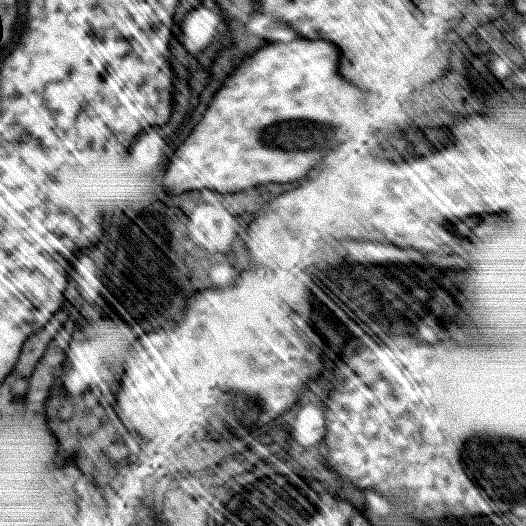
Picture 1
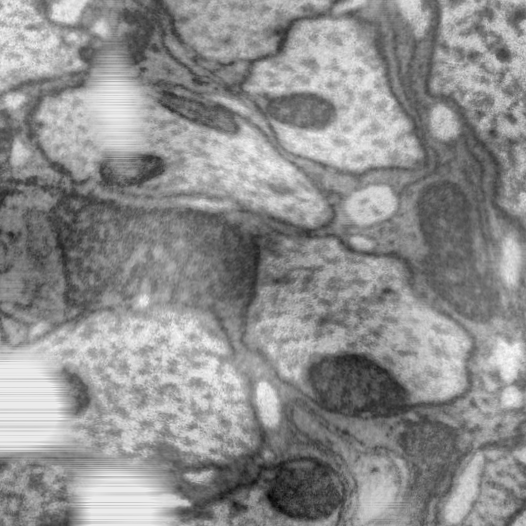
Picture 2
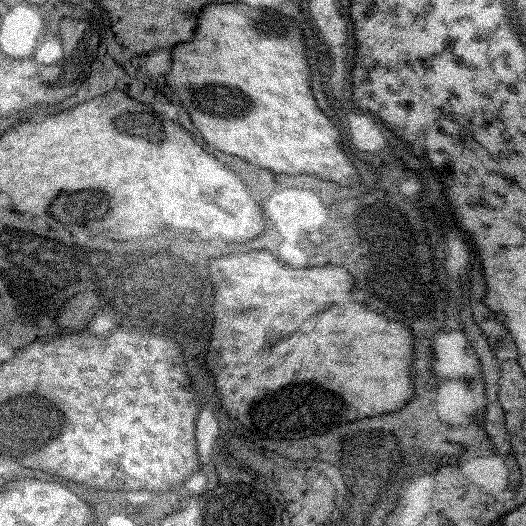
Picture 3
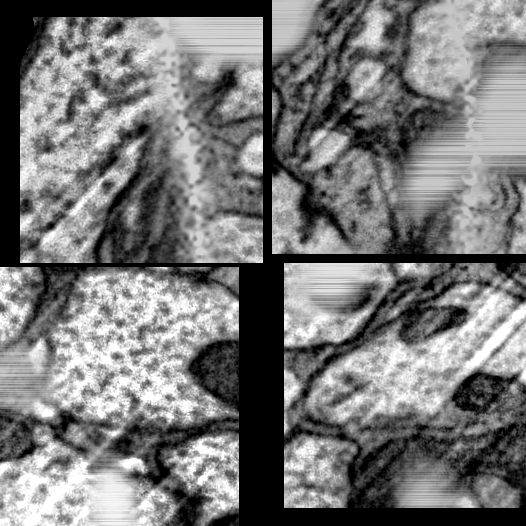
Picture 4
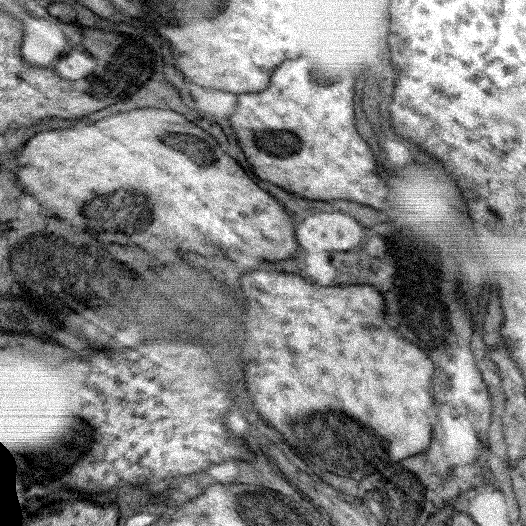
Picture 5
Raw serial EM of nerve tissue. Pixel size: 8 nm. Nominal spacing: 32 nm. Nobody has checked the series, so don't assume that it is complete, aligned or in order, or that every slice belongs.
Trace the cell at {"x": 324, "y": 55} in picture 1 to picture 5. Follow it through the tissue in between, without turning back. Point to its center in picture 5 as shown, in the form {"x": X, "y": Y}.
{"x": 298, "y": 137}

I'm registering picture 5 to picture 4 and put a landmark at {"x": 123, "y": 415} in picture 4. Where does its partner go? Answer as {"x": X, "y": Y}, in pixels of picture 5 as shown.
{"x": 147, "y": 472}

